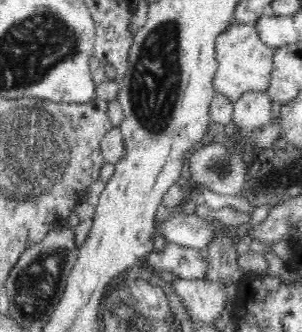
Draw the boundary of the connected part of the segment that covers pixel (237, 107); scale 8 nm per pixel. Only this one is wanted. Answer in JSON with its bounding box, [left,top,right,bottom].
[232,91,271,130]

